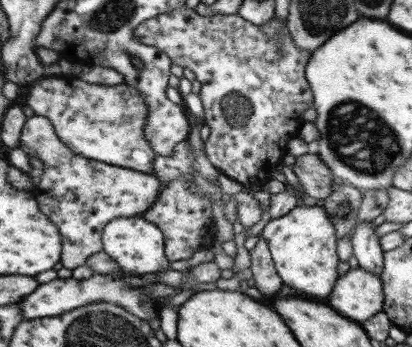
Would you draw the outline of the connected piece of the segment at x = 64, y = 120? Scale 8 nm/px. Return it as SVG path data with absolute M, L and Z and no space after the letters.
M43 76L38 83L31 85L29 94L28 107L35 115L46 117L57 137L76 154L154 175L157 154L143 133L148 105L133 86L126 83L102 86L72 76Z

